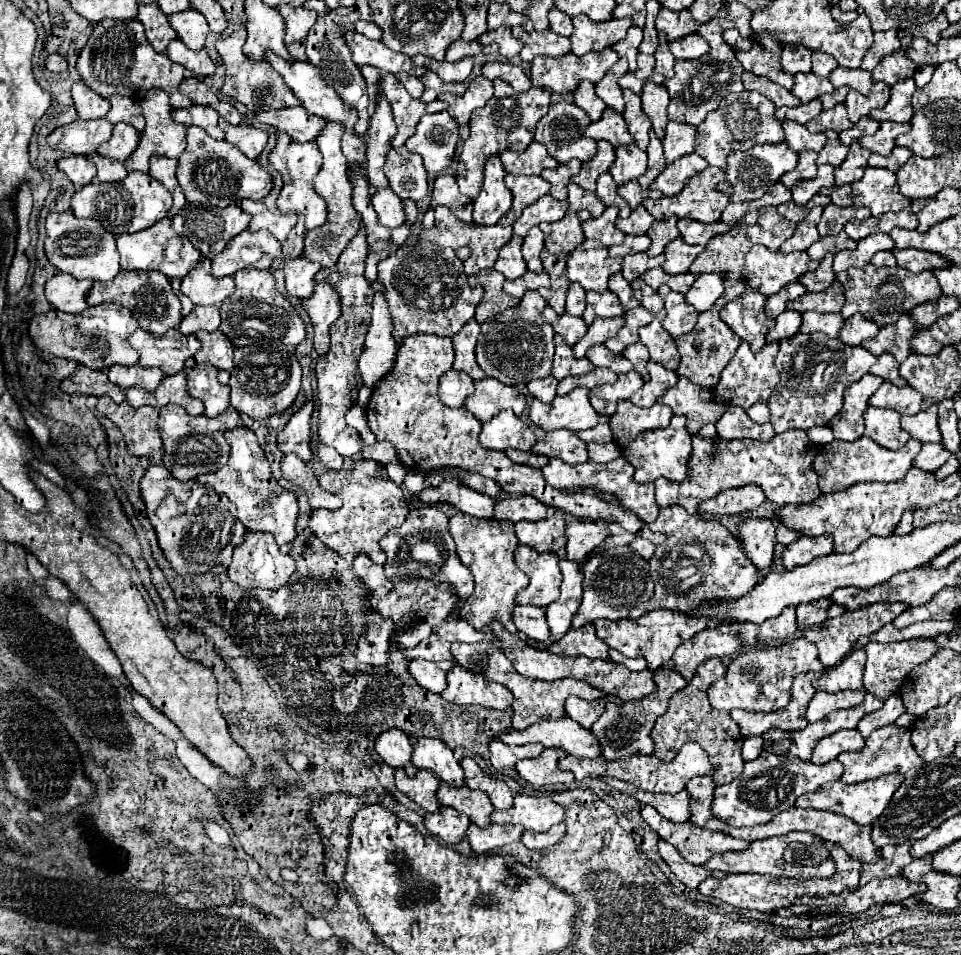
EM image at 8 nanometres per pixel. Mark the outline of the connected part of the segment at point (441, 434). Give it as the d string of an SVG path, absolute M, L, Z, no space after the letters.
M426 333L410 335L398 349L392 371L384 375L372 391L366 407L368 425L378 441L390 441L394 445L402 465L408 471L424 475L444 467L462 467L464 471L494 479L500 489L510 495L532 495L534 499L540 499L540 503L570 513L576 519L620 523L634 535L648 537L654 545L662 545L666 541L664 533L652 533L646 529L644 521L638 515L632 515L632 511L624 511L612 495L596 495L596 491L556 491L544 483L540 469L516 465L502 451L486 451L480 447L478 433L482 423L464 409L446 407L438 397L438 379L444 371L452 369L452 361L452 339Z

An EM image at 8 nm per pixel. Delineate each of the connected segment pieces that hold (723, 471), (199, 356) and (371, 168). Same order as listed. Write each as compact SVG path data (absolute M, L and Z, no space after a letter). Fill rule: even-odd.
M792 429L780 435L774 435L770 443L762 441L752 441L752 439L734 439L726 441L720 437L702 437L694 435L692 437L692 447L702 449L696 453L696 463L688 461L688 479L680 483L672 483L668 479L656 479L656 503L660 507L670 507L670 505L682 505L690 513L696 513L700 501L716 497L716 493L726 491L726 489L736 489L748 483L754 483L762 487L764 495L768 501L776 505L802 505L810 503L820 495L818 489L818 477L812 469L814 461L814 445L806 437L804 431ZM724 449L724 455L718 451Z
M198 331L196 337L202 343L202 347L194 357L190 357L186 361L188 369L192 369L192 367L196 367L200 363L212 363L216 369L232 371L232 367L234 367L234 363L232 363L234 345L230 343L230 339L222 331L214 331L214 333Z
M380 93L374 103L368 137L366 137L366 175L368 175L370 187L374 189L388 187L388 179L382 171L382 165L386 161L394 135L396 135L396 123L392 119L390 103Z

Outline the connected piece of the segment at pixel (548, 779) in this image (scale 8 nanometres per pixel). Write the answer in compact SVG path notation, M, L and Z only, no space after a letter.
M544 749L544 753L536 759L524 759L516 763L516 771L522 779L526 779L532 785L548 785L548 783L572 783L574 775L568 771L562 771L558 767L558 761L566 757L566 751L560 749Z

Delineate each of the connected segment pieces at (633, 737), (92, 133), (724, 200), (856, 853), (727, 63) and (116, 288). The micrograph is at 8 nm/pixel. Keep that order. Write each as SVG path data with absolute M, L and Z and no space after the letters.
M666 667L666 669L656 671L656 691L652 695L644 697L642 701L626 701L622 705L606 703L604 715L592 725L592 731L602 745L602 757L612 761L612 759L622 759L626 755L650 755L654 749L654 743L650 739L650 735L646 735L646 733L654 727L656 717L666 711L672 693L684 689L686 683L688 681L680 673Z
M106 119L74 121L70 125L58 127L48 135L48 145L66 155L92 155L98 145L108 141L112 135L112 123Z
M706 167L704 171L700 171L688 181L688 185L684 187L684 191L680 191L680 195L672 195L672 197L662 197L658 201L652 199L644 199L644 207L658 219L668 219L672 215L676 217L686 217L686 219L696 219L700 223L716 223L720 221L720 215L724 211L724 207L730 203L730 195L722 193L716 189L718 183L724 183L726 175L720 171L718 167Z
M792 807L788 811L782 811L780 815L776 815L770 823L766 825L754 825L754 827L740 827L740 829L734 829L734 827L728 827L724 825L724 831L728 831L730 835L734 837L740 837L744 841L760 841L760 839L766 839L766 837L780 837L780 835L786 835L790 831L808 831L808 833L814 833L818 837L822 837L824 841L828 843L836 843L840 845L848 855L852 855L852 859L856 861L862 861L862 863L876 863L880 859L880 849L874 847L872 843L872 825L858 825L854 823L852 819L848 817L842 817L842 815L836 815L836 813L830 813L830 811L816 811L816 809L798 809L798 807Z
M722 41L716 47L710 47L708 55L702 55L700 59L692 61L676 61L674 65L674 77L664 81L664 87L670 93L670 105L668 105L668 117L678 123L688 123L698 127L708 111L714 111L720 103L720 93L724 87L732 87L732 91L744 91L740 75L742 75L742 65L736 59L732 47Z
M120 271L114 279L100 283L96 281L90 295L88 305L98 305L104 301L116 301L122 307L130 309L136 315L140 327L150 333L166 333L168 329L176 329L180 325L180 301L170 289L170 279L156 271Z

